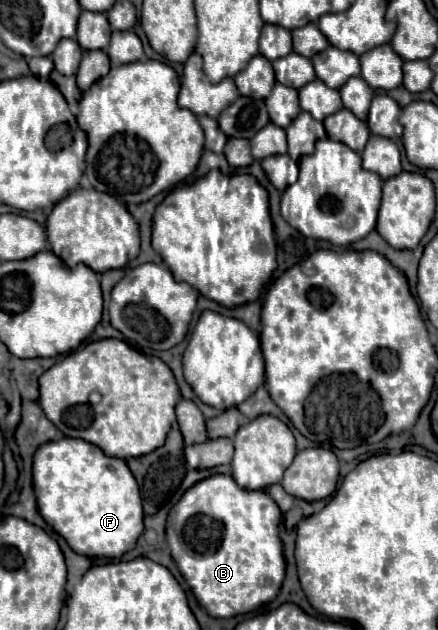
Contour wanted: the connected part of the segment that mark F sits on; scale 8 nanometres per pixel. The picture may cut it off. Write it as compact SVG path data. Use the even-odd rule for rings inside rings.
M62 438L42 444L34 454L34 492L42 518L68 542L68 546L88 558L120 558L136 546L144 530L140 490L126 462L106 456L98 446L80 438Z

